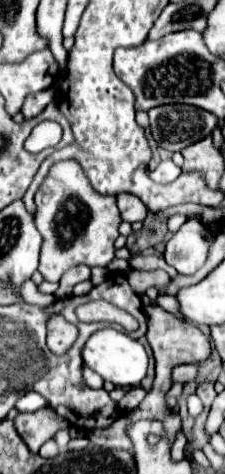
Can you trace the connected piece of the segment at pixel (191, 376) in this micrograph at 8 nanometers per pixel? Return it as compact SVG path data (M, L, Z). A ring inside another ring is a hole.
M178 365L176 371L172 371L172 383L190 383L196 379L196 365Z

